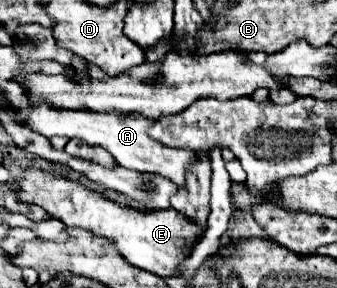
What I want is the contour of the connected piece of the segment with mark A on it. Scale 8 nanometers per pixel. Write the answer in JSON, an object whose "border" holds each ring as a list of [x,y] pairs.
{"border":[[[42,102],[36,104],[36,114],[26,116],[28,128],[42,136],[66,136],[66,138],[82,138],[90,146],[102,146],[106,148],[114,160],[124,166],[138,172],[152,172],[158,176],[164,176],[172,180],[176,186],[184,186],[184,166],[194,160],[192,150],[178,150],[168,148],[162,142],[156,142],[148,136],[148,126],[154,122],[140,116],[140,114],[106,114],[106,112],[92,112],[92,110],[52,110],[52,106],[44,106]]]}

